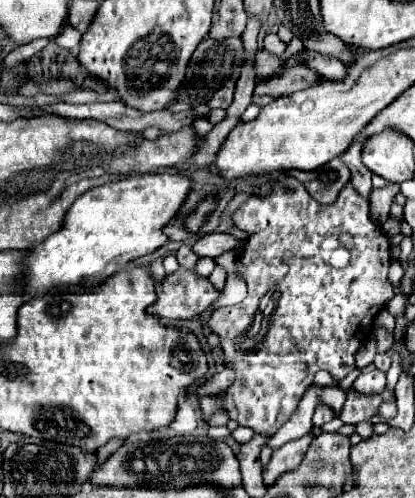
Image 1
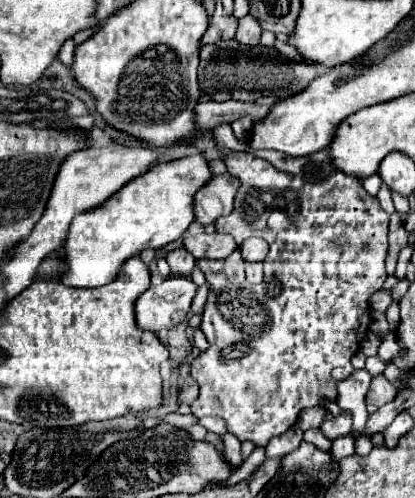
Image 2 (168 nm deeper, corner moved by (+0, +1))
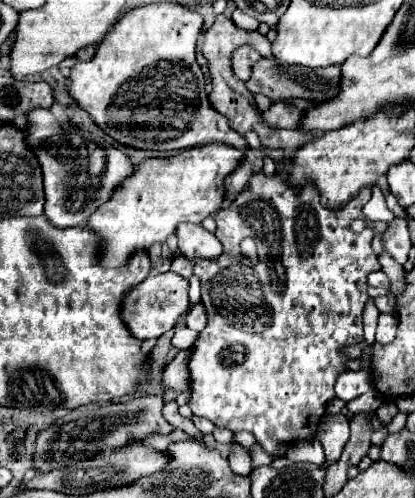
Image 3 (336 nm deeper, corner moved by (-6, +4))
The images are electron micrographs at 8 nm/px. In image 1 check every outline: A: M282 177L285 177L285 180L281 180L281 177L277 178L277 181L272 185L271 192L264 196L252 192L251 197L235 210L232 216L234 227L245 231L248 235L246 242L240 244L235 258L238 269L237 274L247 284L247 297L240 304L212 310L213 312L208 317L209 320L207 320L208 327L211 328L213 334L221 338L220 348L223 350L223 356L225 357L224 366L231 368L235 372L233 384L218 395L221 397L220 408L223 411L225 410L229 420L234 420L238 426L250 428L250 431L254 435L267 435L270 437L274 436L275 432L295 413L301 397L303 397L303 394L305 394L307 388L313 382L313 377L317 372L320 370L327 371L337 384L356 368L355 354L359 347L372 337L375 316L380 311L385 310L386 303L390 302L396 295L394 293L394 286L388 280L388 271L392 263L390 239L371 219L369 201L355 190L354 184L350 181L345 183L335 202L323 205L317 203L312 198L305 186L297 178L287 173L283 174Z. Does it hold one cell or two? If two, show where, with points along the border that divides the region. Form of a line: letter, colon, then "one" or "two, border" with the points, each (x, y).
A: one

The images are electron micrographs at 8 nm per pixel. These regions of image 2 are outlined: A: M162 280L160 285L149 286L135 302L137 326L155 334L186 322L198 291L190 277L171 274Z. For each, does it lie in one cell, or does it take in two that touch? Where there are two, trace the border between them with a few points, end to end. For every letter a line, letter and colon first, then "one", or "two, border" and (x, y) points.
A: one

